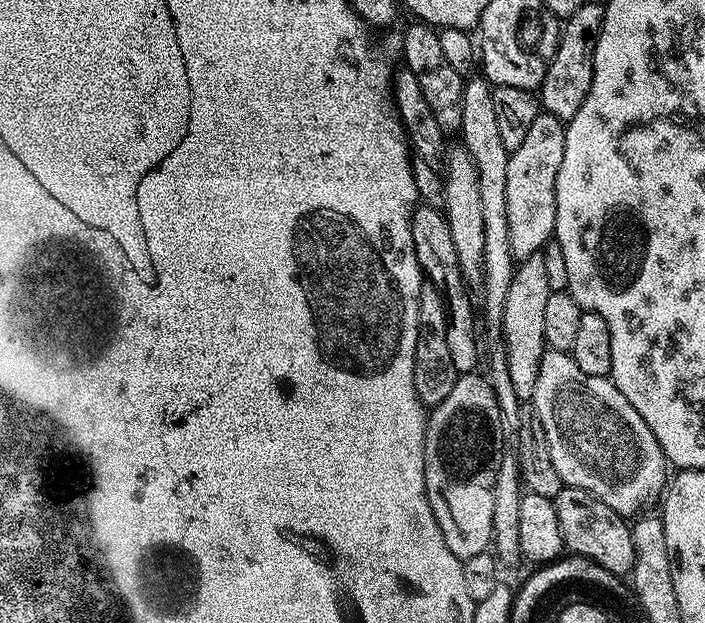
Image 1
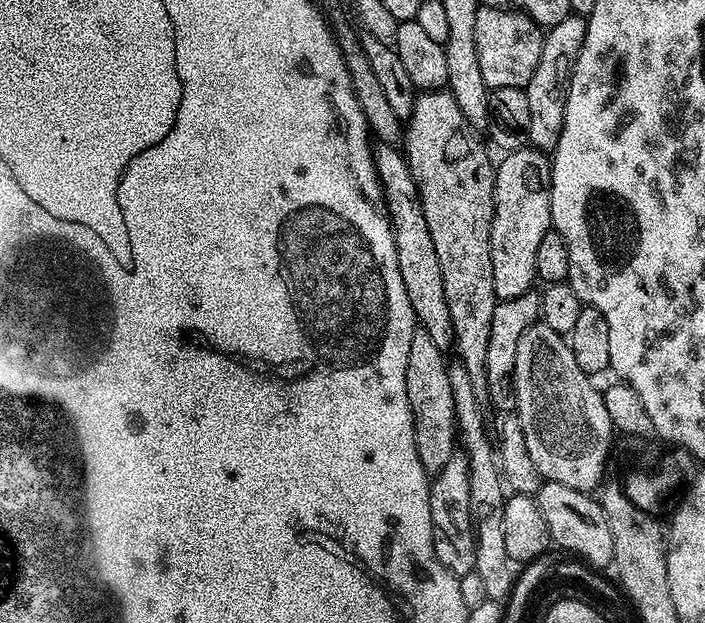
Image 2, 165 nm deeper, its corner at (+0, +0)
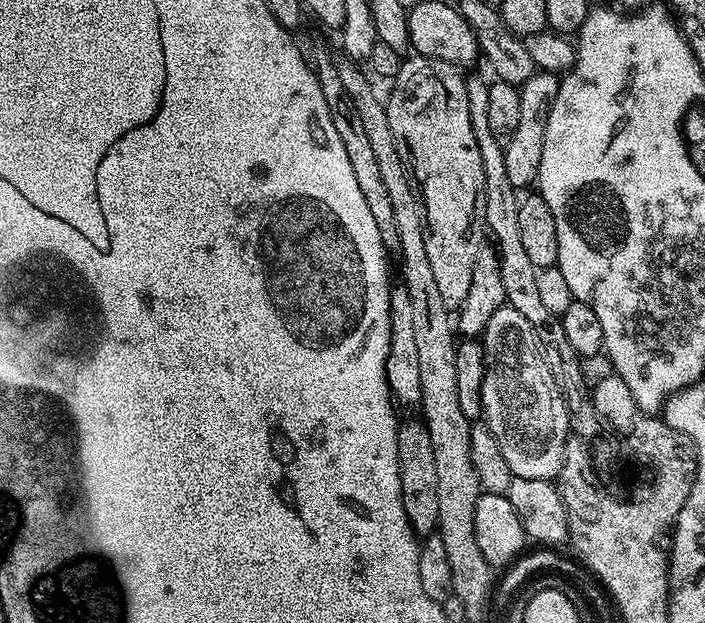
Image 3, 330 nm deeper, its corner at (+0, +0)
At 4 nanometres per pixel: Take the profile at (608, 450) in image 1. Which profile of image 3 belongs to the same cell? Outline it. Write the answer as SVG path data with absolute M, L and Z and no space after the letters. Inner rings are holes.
M511 306L494 310L482 333L484 381L482 420L494 434L515 478L555 481L570 439L568 407L544 361L534 329Z

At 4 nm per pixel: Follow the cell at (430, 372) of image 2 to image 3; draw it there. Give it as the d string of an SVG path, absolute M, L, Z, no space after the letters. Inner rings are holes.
M419 419L409 424L401 423L396 433L396 454L394 468L398 473L398 504L404 509L404 518L409 529L417 532L420 538L427 538L437 531L440 519L438 518L438 473L434 463L434 446L430 442L430 434Z

